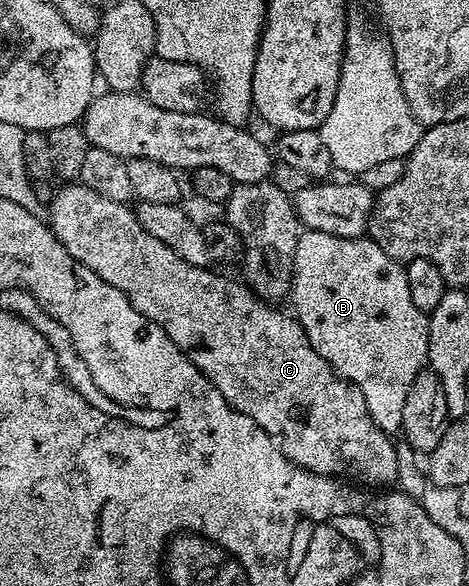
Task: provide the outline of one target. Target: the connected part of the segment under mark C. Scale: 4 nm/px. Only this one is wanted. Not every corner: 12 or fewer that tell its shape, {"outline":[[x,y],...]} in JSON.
{"outline":[[68,181],[54,237],[315,475],[400,471],[297,318]]}

